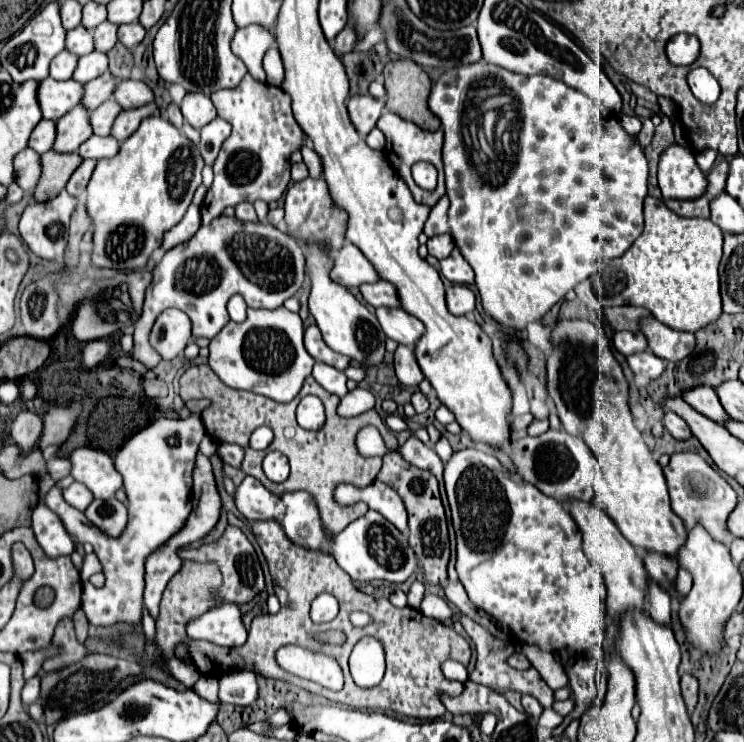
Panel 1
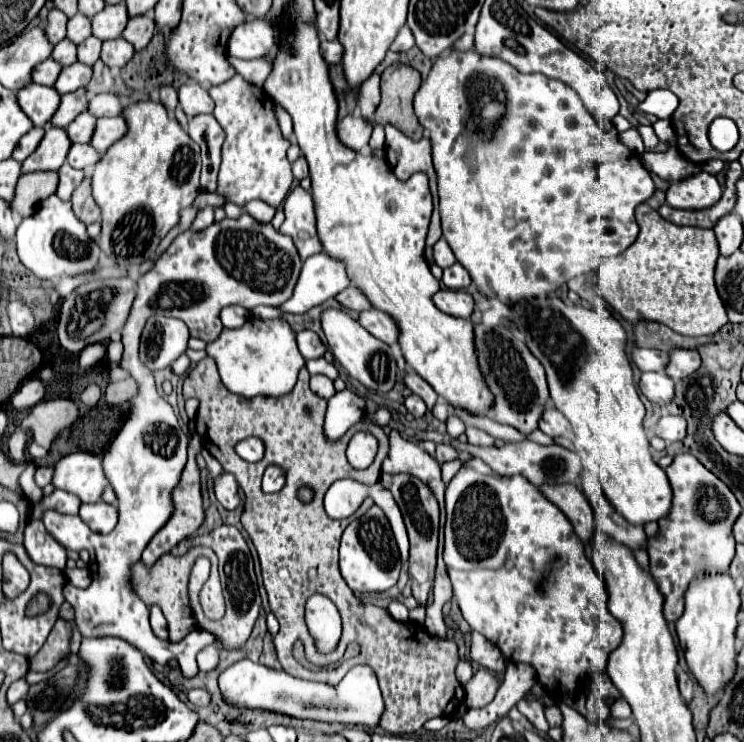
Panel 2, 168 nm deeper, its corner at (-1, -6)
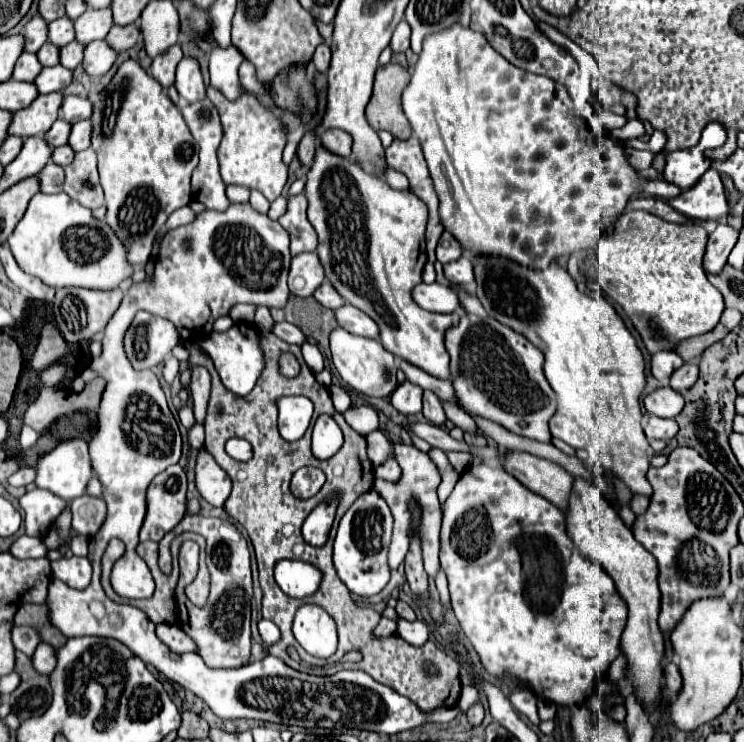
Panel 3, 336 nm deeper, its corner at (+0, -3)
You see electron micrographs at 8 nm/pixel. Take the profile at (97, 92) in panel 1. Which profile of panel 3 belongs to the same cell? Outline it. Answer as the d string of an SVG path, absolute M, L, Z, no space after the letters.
M62 93L40 95L40 99L36 99L36 103L32 103L32 107L26 107L24 111L16 111L14 119L12 119L10 135L32 137L32 135L48 133L52 123L58 119L62 99L64 99Z

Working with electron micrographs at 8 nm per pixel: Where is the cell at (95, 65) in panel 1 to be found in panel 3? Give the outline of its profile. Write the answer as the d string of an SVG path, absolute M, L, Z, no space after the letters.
M64 65L56 67L46 67L38 77L36 77L36 87L40 93L52 93L52 91L62 91L72 83L72 69L66 69Z

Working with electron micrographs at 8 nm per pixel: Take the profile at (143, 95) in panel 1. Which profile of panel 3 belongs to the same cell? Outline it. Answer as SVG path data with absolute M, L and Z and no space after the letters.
M64 97L62 103L62 119L68 119L68 123L78 123L80 119L92 117L92 101L86 97Z

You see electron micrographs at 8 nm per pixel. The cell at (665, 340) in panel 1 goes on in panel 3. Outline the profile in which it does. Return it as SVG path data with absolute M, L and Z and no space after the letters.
M684 363L680 369L676 369L670 377L670 387L676 391L688 389L692 387L692 383L696 383L698 379L698 365L696 363Z

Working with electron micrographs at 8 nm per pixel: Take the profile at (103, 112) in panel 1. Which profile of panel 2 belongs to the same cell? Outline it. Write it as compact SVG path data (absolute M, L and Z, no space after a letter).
M81 112L71 124L69 128L65 128L65 132L69 134L71 142L89 142L93 128L95 128L95 116L91 116L89 112Z

